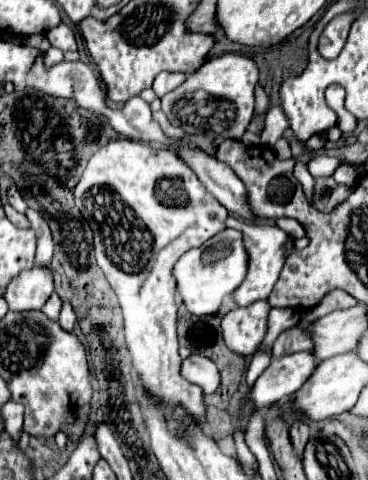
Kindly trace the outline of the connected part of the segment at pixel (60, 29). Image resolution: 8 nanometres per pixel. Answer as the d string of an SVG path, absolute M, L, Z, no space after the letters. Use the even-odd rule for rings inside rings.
M60 23L58 27L50 29L50 33L46 33L48 41L52 43L52 47L58 47L62 51L76 51L76 39L72 29L66 23Z

